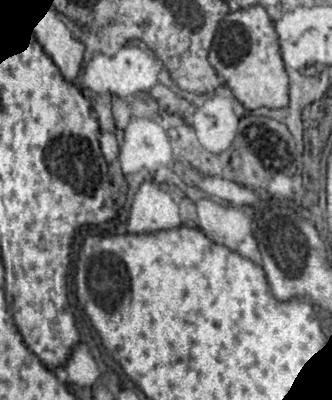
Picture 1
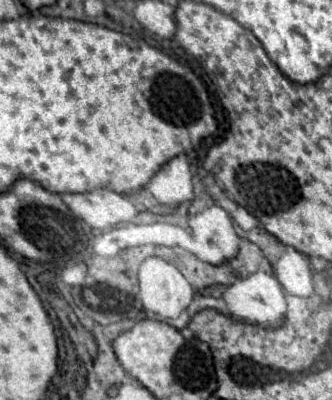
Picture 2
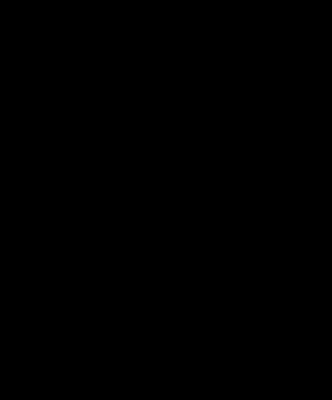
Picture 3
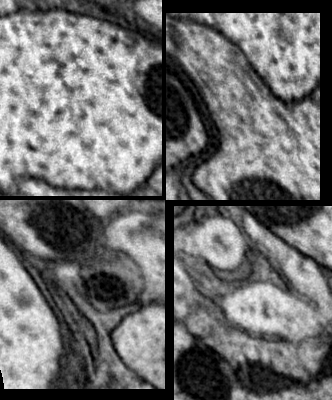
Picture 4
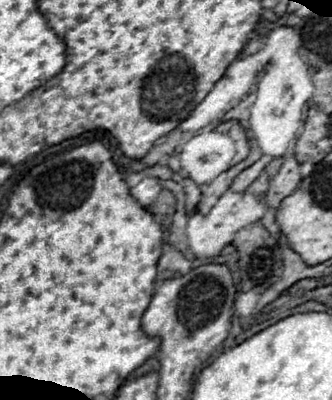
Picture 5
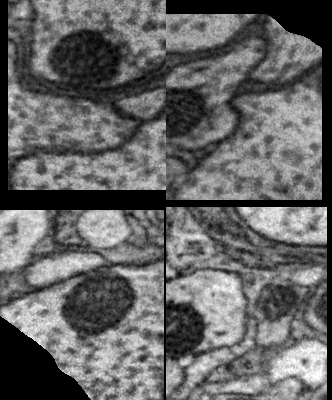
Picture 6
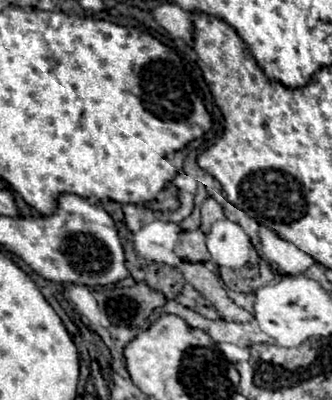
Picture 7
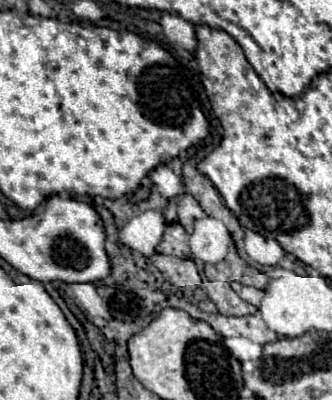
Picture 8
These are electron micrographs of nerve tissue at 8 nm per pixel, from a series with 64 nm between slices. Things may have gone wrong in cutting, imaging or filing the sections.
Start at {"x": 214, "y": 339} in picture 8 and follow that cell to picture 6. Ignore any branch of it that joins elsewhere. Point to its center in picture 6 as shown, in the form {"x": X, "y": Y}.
{"x": 205, "y": 310}

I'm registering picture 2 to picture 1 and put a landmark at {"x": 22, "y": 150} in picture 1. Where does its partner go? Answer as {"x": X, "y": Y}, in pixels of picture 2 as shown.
{"x": 315, "y": 168}

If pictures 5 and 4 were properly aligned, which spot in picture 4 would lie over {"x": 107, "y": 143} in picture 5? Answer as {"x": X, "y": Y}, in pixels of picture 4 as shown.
{"x": 207, "y": 150}

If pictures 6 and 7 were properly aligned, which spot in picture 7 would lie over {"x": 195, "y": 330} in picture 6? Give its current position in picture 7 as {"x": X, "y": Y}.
{"x": 192, "y": 356}

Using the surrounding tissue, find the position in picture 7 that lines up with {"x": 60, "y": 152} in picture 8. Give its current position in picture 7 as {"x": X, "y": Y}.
{"x": 82, "y": 156}

